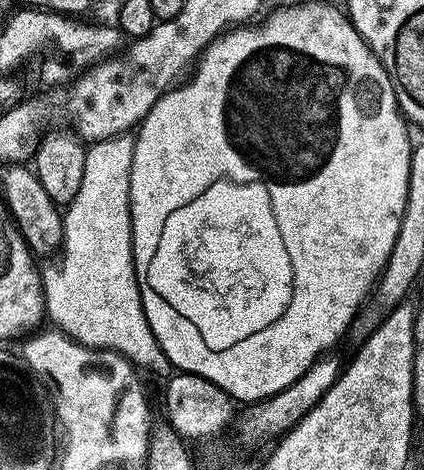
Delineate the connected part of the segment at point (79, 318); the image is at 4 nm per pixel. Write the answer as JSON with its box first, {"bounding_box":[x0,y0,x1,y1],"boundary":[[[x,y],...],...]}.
{"bounding_box":[42,135,176,379],"boundary":[[[124,135],[122,137],[114,137],[111,140],[98,141],[90,146],[87,152],[85,163],[84,182],[81,183],[81,190],[77,193],[74,203],[66,208],[64,214],[64,243],[61,250],[61,258],[63,261],[60,265],[51,265],[47,269],[42,270],[43,279],[43,297],[44,310],[50,324],[59,329],[60,332],[73,338],[77,342],[81,342],[83,346],[90,349],[109,350],[122,354],[132,365],[140,370],[149,370],[155,375],[169,379],[176,374],[176,370],[169,363],[168,356],[161,350],[160,343],[157,341],[156,335],[153,334],[152,327],[149,326],[148,316],[145,315],[144,303],[141,299],[139,280],[136,277],[134,245],[132,243],[132,213],[131,213],[131,183],[132,183],[132,167],[133,155],[135,154],[135,140],[132,136]]]}

